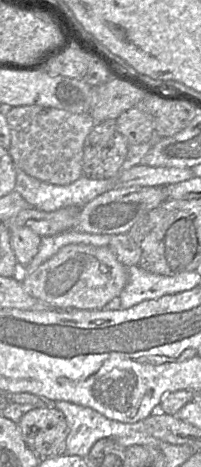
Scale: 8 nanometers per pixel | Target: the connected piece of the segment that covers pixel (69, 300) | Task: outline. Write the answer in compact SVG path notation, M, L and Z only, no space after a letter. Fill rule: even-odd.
M69 244L62 247L54 256L41 264L35 271L20 278L24 289L33 297L47 303L54 309L103 309L113 298L119 297L128 280L127 267L108 247L95 247L84 244Z

